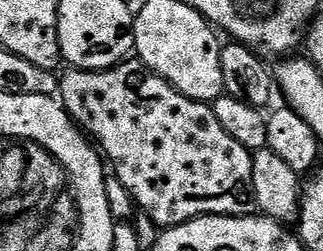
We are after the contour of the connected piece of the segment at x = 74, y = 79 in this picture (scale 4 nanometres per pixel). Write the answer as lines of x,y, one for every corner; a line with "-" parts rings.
124,61
107,71
64,70
59,95
71,118
98,144
109,163
111,158
115,166
113,175
131,194
134,206
140,212
143,210
159,229
176,227
203,215
256,214
252,152
225,133
212,104
185,97
169,81
138,61

